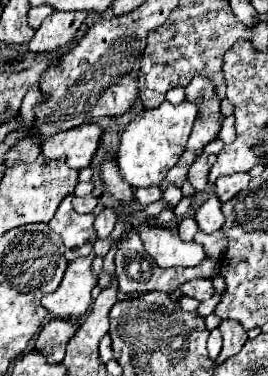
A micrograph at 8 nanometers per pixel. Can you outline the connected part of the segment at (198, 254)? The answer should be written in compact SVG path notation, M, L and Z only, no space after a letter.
M139 227L139 237L159 267L197 267L205 259L203 245L181 241L175 229Z

